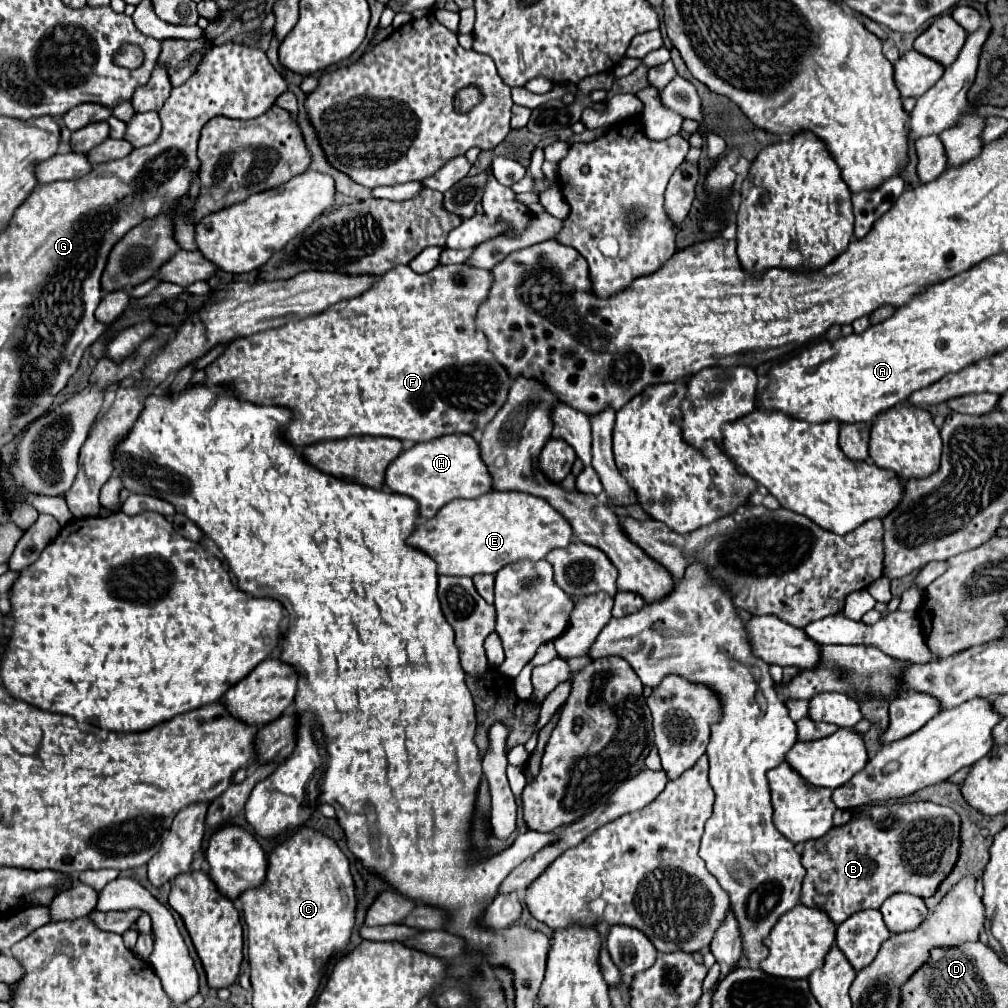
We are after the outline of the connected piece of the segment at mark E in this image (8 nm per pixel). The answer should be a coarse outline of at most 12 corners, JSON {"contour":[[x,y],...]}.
{"contour":[[491,491],[419,519],[439,575],[497,573],[571,543],[545,499]]}

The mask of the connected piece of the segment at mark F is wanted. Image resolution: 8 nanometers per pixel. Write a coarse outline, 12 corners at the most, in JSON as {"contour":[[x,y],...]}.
{"contour":[[401,265],[235,339],[207,387],[281,435],[481,433],[513,379],[487,269]]}

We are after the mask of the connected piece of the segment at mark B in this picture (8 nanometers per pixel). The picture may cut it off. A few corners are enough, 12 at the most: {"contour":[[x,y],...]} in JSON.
{"contour":[[869,805],[805,843],[801,903],[839,925],[893,893],[931,897],[961,819]]}

